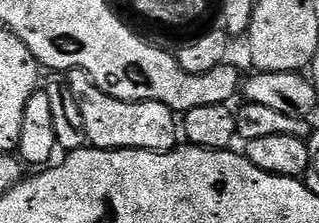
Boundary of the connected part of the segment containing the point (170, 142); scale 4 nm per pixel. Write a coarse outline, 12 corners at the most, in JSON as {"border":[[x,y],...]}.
{"border":[[67,82],[86,140],[104,151],[172,151],[179,119],[162,103],[103,93]]}

